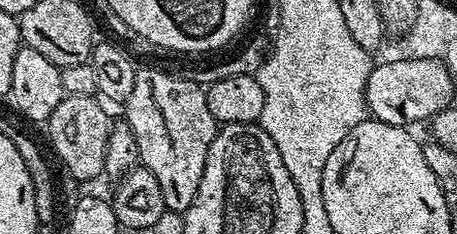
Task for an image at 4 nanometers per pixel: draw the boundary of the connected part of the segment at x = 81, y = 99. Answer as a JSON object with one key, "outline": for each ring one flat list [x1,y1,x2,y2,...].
{"outline":[[65,95,64,100,58,102,58,110,54,110,54,114,50,114,46,121,48,136,52,139,52,148,56,151,57,158,76,180,92,180,104,171,108,135,114,120,113,117,108,117,103,106,105,107,96,96]]}

